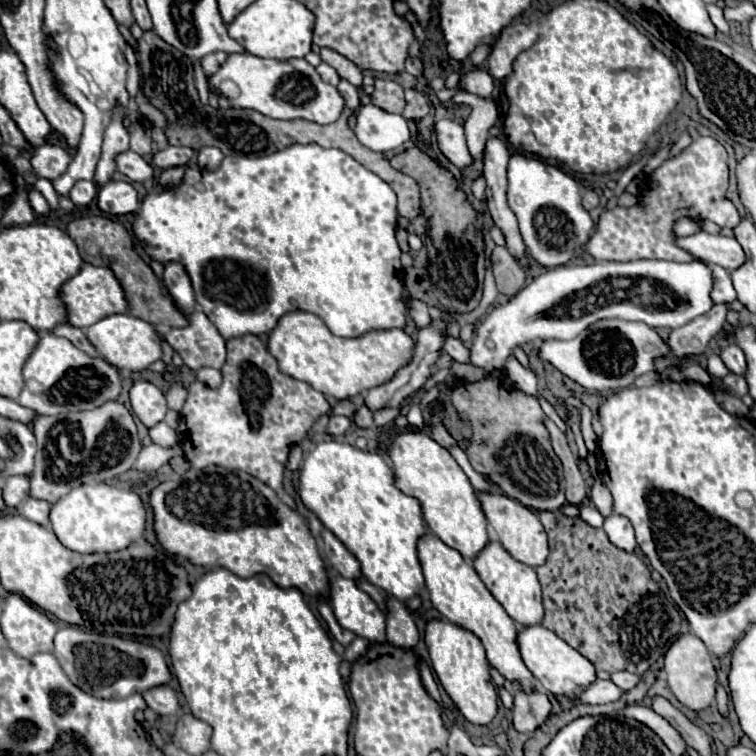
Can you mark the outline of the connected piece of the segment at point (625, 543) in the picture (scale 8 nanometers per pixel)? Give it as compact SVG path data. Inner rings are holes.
M611 514L609 518L605 518L605 524L603 524L603 530L605 534L609 536L609 540L625 550L625 552L635 552L637 548L637 542L635 542L635 532L633 532L633 526L629 524L629 520L625 516L619 516L619 514Z

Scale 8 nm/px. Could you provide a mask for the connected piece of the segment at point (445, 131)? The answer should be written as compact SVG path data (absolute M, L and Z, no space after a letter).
M439 120L433 124L435 136L437 136L437 146L439 150L447 156L447 160L453 166L467 166L472 163L472 157L469 156L467 144L465 144L465 132L463 126L453 122L453 120Z

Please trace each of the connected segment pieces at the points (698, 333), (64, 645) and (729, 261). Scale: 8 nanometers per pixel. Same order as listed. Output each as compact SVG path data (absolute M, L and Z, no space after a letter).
M733 300L729 304L715 304L705 316L699 316L695 320L691 320L689 324L675 328L667 340L667 344L671 346L673 354L671 356L663 356L655 362L657 370L665 370L669 366L673 366L679 358L685 356L699 356L705 352L709 340L721 332L721 328L725 326L725 318L729 310L741 310L741 302Z
M63 626L55 636L53 654L73 684L97 698L127 698L135 692L141 694L149 688L171 682L165 654L159 648L137 640L125 640L121 636L105 636L73 626Z
M703 230L689 238L677 238L677 244L687 252L695 254L697 258L707 260L709 264L723 266L725 270L735 270L747 260L741 244L737 244L735 238L713 236Z

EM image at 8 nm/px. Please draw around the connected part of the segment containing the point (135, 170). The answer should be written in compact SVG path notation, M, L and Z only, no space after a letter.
M125 150L115 156L115 166L121 174L125 174L133 182L145 182L153 178L153 166L133 150Z

